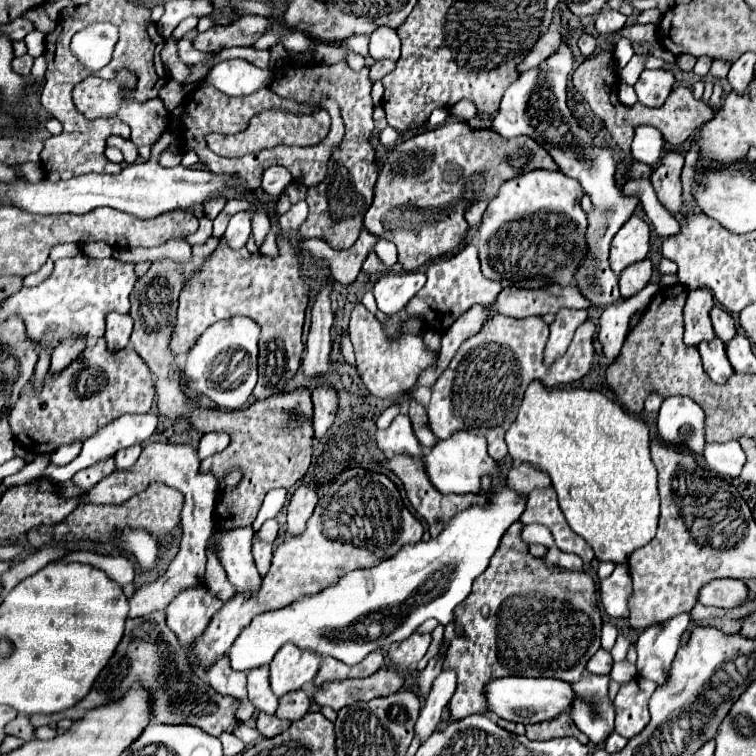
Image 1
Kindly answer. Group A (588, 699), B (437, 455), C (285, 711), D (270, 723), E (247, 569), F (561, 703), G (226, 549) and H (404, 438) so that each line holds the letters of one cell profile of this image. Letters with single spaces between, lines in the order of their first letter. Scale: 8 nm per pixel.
A
B
C
D
E G
F
H

